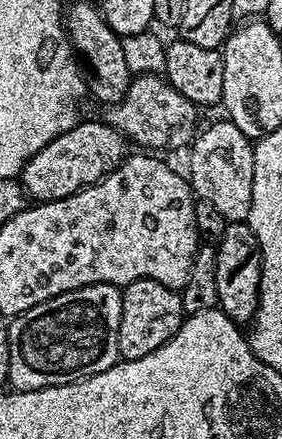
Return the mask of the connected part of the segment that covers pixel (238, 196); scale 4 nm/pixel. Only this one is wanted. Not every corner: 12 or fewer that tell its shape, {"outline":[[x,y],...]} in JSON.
{"outline":[[216,121],[190,146],[193,194],[248,221],[254,145]]}

